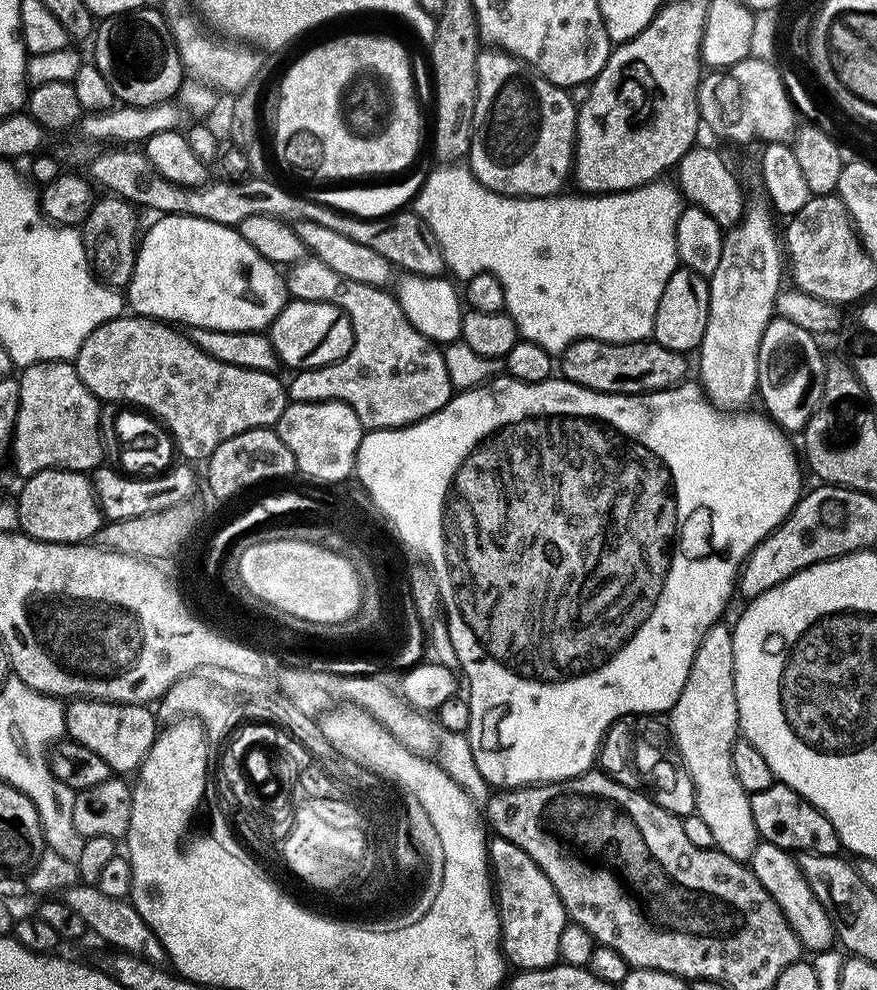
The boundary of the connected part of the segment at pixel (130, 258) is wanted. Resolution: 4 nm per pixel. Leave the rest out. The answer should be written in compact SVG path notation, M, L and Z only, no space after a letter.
M104 194L97 199L88 211L88 217L82 221L84 249L88 255L97 280L108 287L124 290L132 280L136 265L136 249L138 247L138 232L136 236L137 209L131 203L115 194Z

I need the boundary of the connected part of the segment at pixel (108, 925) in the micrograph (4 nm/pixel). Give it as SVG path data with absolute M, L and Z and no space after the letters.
M83 882L72 885L62 892L64 904L70 906L80 918L85 927L94 932L100 939L110 944L109 947L119 951L134 953L152 965L167 967L169 965L168 955L165 948L158 942L157 936L148 926L140 914L138 914L131 901L127 899L109 898L95 885Z

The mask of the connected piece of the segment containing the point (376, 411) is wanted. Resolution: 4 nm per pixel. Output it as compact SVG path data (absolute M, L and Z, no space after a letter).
M305 258L296 261L286 272L286 283L288 286L288 295L294 300L321 300L327 304L333 304L339 308L343 308L344 313L350 318L352 329L354 330L354 342L350 346L350 350L340 360L335 360L332 364L327 364L321 368L306 368L295 373L296 376L286 384L288 399L293 404L301 404L302 402L330 402L337 400L346 406L350 406L350 410L354 410L354 414L358 414L358 422L366 430L375 430L377 428L407 428L409 424L416 424L422 418L426 418L430 414L434 414L438 410L442 410L448 401L454 395L454 389L450 382L450 376L446 370L446 362L444 361L444 353L441 345L435 340L431 340L429 336L424 336L414 326L410 326L410 318L406 318L406 314L402 314L402 306L396 300L395 295L391 291L375 288L374 286L366 286L362 282L350 282L350 278L342 278L342 274L338 274L335 270L330 270L330 266L326 266L326 262L315 258Z

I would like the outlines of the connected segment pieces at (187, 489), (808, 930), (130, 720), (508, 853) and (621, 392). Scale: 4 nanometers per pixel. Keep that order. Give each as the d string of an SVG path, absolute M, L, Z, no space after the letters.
M180 462L177 468L169 467L159 474L148 474L143 478L136 474L125 474L115 467L114 469L108 467L101 466L90 476L92 488L105 521L142 518L146 514L158 514L177 508L180 504L193 499L191 496L196 488L196 476L188 469L191 467L187 463Z
M757 843L750 857L752 873L758 878L758 882L764 884L766 894L774 898L786 918L786 922L794 930L794 934L800 940L805 949L812 954L825 952L837 943L835 926L831 918L811 892L805 878L802 876L795 857L773 844Z
M73 699L64 709L64 727L69 737L75 743L86 746L86 750L94 750L106 766L112 768L113 773L124 774L120 772L135 773L148 757L148 751L156 741L158 735L158 717L157 713L151 707L143 704L111 704L108 700L82 700Z
M493 839L487 845L487 857L494 873L494 896L498 901L502 951L507 963L517 964L515 967L520 970L553 967L560 954L562 930L570 923L570 917L550 878L546 878L530 854L509 840Z
M651 338L646 340L631 340L615 344L609 340L575 340L566 346L566 350L559 353L558 372L561 377L586 390L594 390L602 394L618 394L619 396L641 396L643 392L661 392L667 388L675 388L685 379L688 372L689 357L682 352L666 350Z

